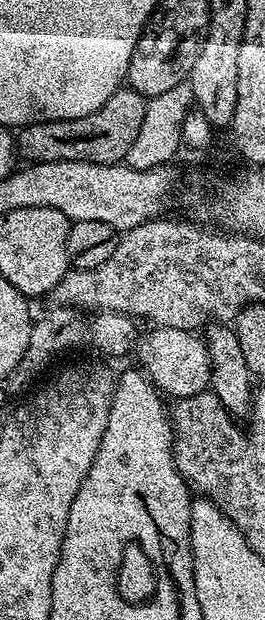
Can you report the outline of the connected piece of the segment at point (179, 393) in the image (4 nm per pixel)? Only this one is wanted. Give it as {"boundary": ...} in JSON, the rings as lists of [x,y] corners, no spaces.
{"boundary":[[[153,327],[148,331],[150,332],[149,337],[142,336],[139,341],[139,353],[141,349],[139,365],[147,374],[149,380],[161,390],[162,394],[173,399],[180,399],[191,395],[199,395],[210,388],[213,380],[211,359],[204,340],[196,332],[188,329],[162,329],[160,327]]]}

